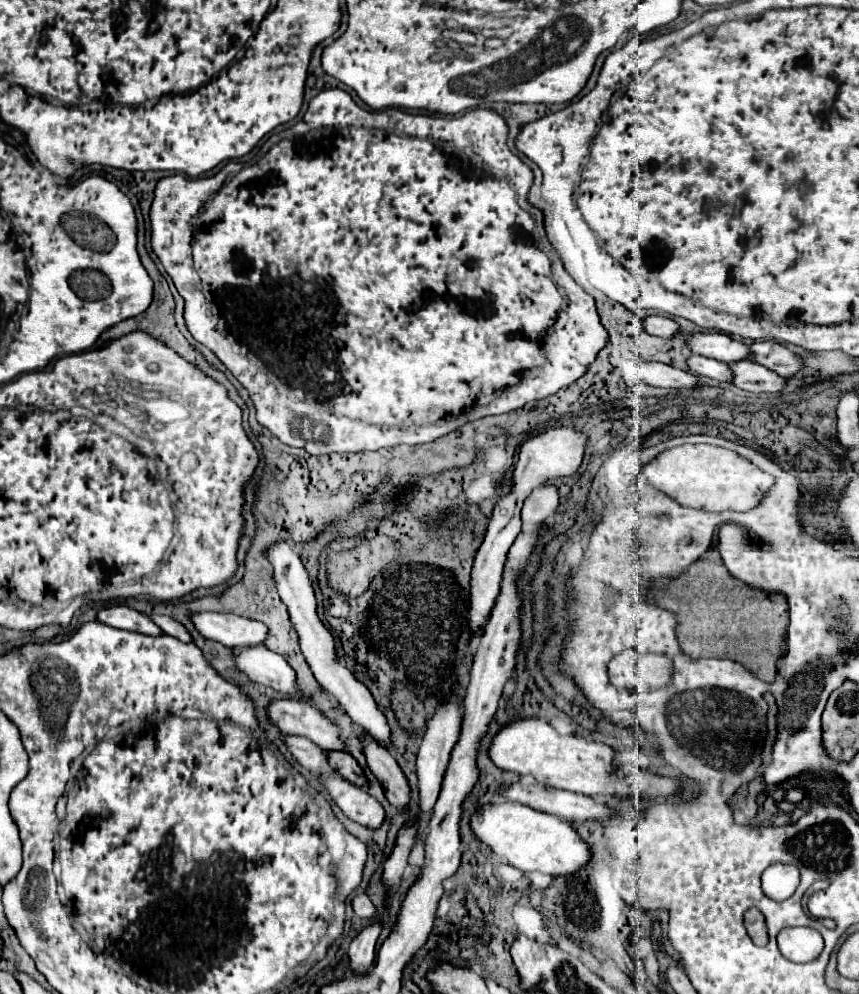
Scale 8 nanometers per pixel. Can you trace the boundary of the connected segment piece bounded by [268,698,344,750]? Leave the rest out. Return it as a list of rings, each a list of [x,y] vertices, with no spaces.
[[[276,698],[268,704],[268,720],[284,734],[306,736],[322,750],[344,750],[338,728],[316,708],[290,698]]]

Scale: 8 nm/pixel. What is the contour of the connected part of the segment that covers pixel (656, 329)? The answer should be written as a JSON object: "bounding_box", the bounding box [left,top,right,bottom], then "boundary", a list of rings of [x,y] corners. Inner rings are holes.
{"bounding_box":[644,316,678,338],"boundary":[[[646,316],[644,326],[648,334],[660,336],[660,338],[672,338],[678,332],[678,324],[666,316]]]}

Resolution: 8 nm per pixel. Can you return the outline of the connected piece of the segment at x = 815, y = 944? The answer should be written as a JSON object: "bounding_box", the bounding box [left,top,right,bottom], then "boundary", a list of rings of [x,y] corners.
{"bounding_box":[778,928,824,964],"boundary":[[[784,928],[778,934],[778,948],[784,958],[796,964],[812,962],[824,948],[822,936],[814,928]]]}

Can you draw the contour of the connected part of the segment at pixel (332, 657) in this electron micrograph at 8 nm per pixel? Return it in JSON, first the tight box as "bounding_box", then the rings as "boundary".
{"bounding_box":[266,540,390,748],"boundary":[[[278,540],[274,544],[268,546],[266,556],[274,568],[274,582],[280,594],[280,600],[286,604],[290,620],[300,636],[300,648],[302,654],[306,658],[306,662],[310,664],[314,678],[318,680],[318,684],[330,694],[334,696],[340,706],[344,708],[344,712],[352,718],[354,724],[358,724],[360,728],[364,728],[370,736],[374,736],[374,740],[382,742],[384,746],[390,748],[390,740],[388,740],[388,724],[384,714],[378,710],[378,704],[374,702],[372,694],[368,692],[368,688],[364,684],[360,684],[344,666],[336,666],[336,652],[334,652],[334,638],[332,634],[326,630],[326,626],[320,622],[320,618],[316,616],[316,598],[314,598],[314,590],[310,586],[310,578],[306,568],[300,562],[300,556],[294,552],[294,548],[286,542],[286,540]]]}

